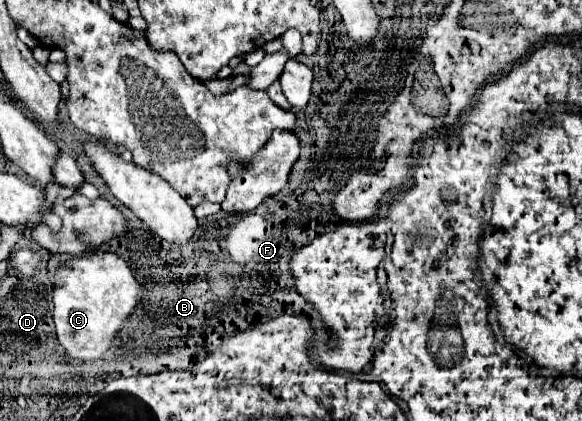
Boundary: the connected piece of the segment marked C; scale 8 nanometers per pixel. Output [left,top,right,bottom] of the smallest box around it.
[53,251,143,363]

